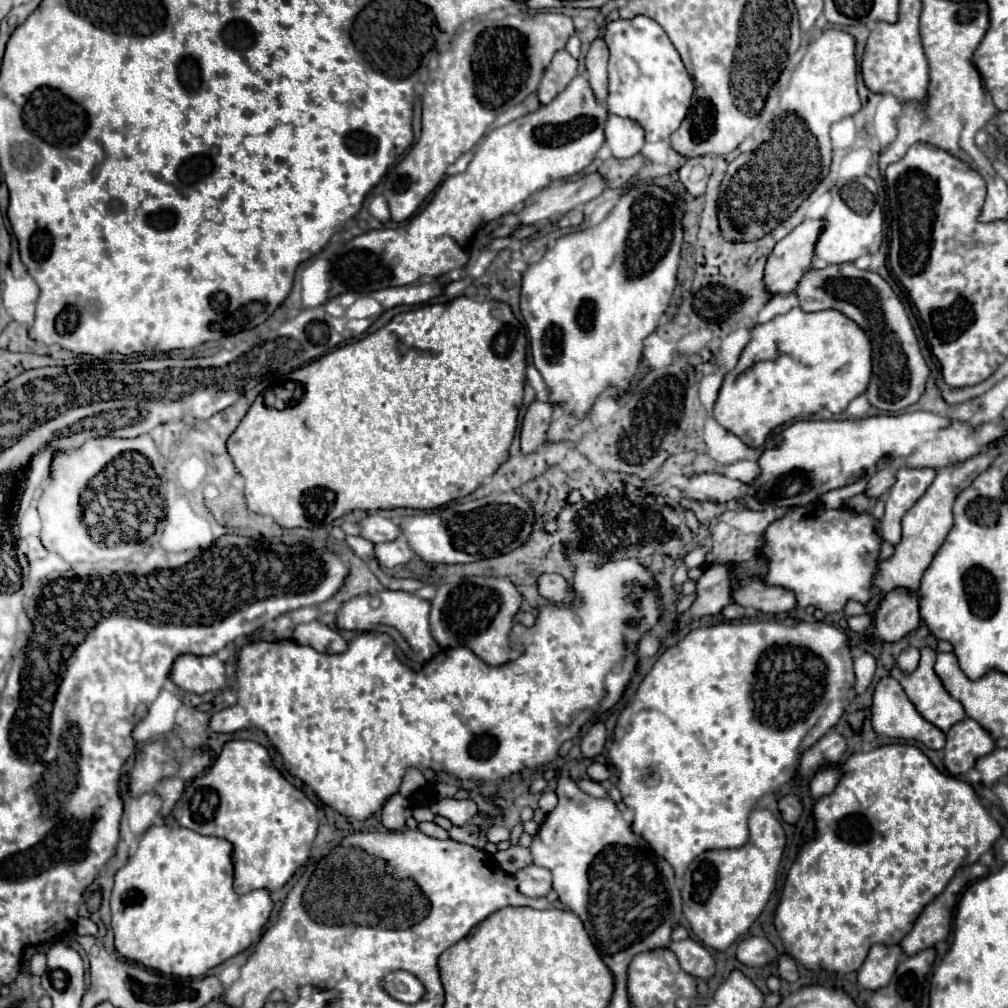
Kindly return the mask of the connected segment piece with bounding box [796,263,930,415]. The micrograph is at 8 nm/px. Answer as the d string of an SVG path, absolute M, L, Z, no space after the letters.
M854 263L810 269L802 275L796 295L800 299L802 311L838 309L868 331L872 341L874 375L866 391L866 399L872 407L894 415L920 399L930 377L930 367L920 351L916 333L902 301L878 273L862 271L854 267Z

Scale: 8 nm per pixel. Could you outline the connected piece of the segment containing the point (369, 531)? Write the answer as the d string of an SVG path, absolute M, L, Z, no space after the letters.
M366 515L360 523L360 537L378 543L378 541L392 541L394 537L400 535L400 529L396 523L382 515Z

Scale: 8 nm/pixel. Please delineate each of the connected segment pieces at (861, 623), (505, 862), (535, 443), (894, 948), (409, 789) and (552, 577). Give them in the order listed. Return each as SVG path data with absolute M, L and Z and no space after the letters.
M868 613L848 617L848 627L850 627L852 631L864 631L868 625L870 625L870 615L868 615Z
M514 845L506 851L500 851L498 855L494 855L498 865L502 865L502 869L506 869L508 873L516 873L520 869L524 869L526 865L532 863L532 855L526 847L520 847L520 845Z
M534 401L528 407L528 413L524 417L524 425L522 425L522 433L520 433L520 449L524 455L534 453L536 449L540 449L540 445L546 441L546 431L548 431L548 423L552 417L552 403L542 403L542 401Z
M872 945L868 957L864 959L862 967L858 969L858 985L866 991L876 991L882 985L890 983L894 969L898 965L902 951L898 945Z
M408 769L408 771L404 773L404 777L402 777L400 793L402 793L402 795L410 795L410 793L414 793L418 787L426 787L426 785L428 785L428 781L426 781L426 777L424 777L420 771Z
M544 573L538 579L538 593L554 603L570 603L574 597L574 591L564 581L562 575L556 573Z

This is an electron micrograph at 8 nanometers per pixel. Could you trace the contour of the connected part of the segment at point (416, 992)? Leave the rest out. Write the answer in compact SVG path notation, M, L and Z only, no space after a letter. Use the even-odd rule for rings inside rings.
M406 971L390 973L386 977L386 987L396 999L404 1003L416 1003L426 997L426 987L412 973L406 973Z

